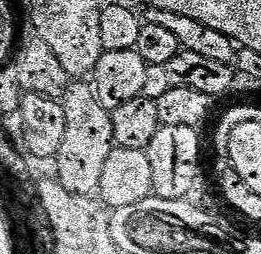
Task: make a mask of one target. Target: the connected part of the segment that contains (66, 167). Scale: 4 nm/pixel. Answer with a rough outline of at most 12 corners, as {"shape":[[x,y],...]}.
{"shape":[[86,80],[60,101],[56,179],[95,195],[116,147],[111,111]]}

